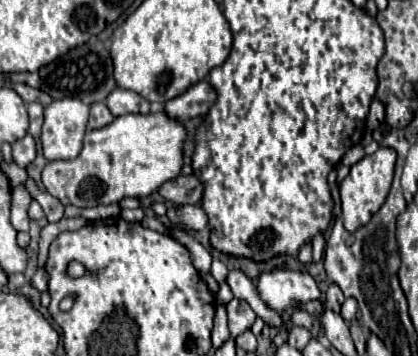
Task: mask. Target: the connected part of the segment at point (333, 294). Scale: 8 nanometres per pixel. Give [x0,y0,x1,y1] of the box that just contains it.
[325,283,345,313]

